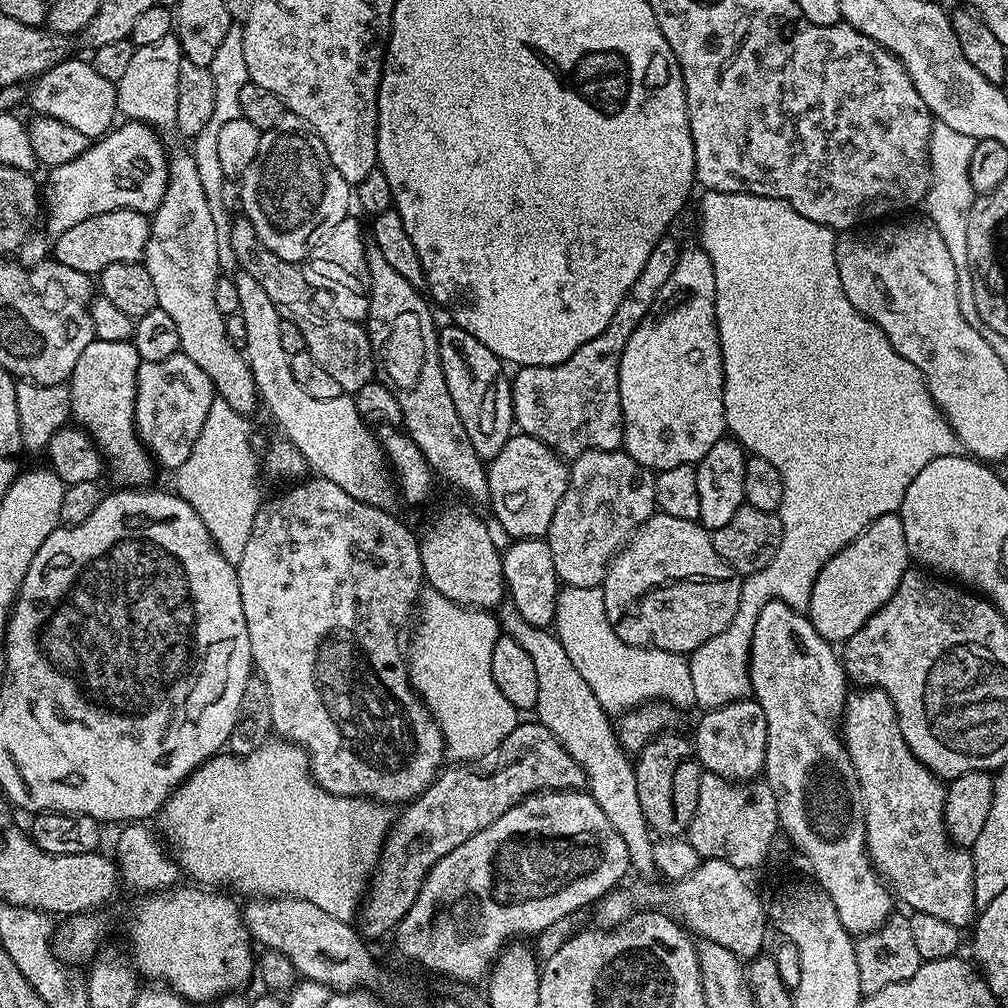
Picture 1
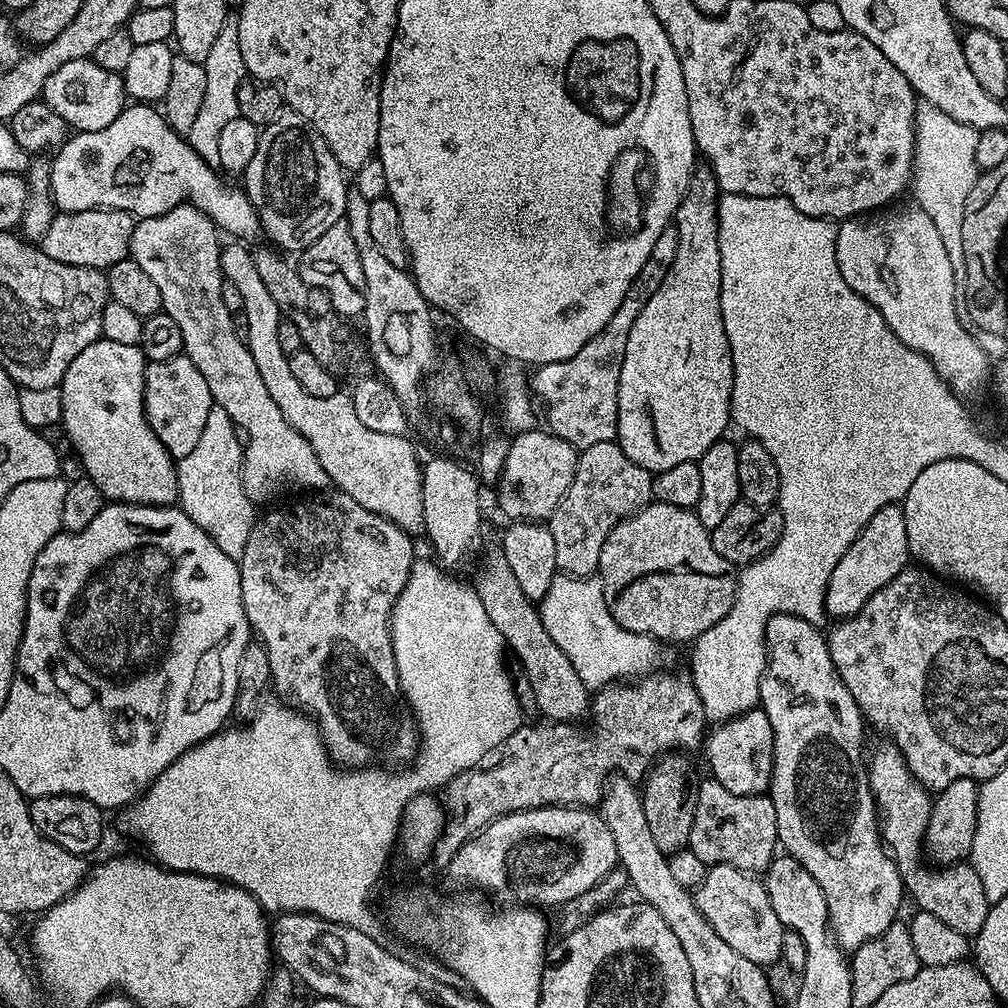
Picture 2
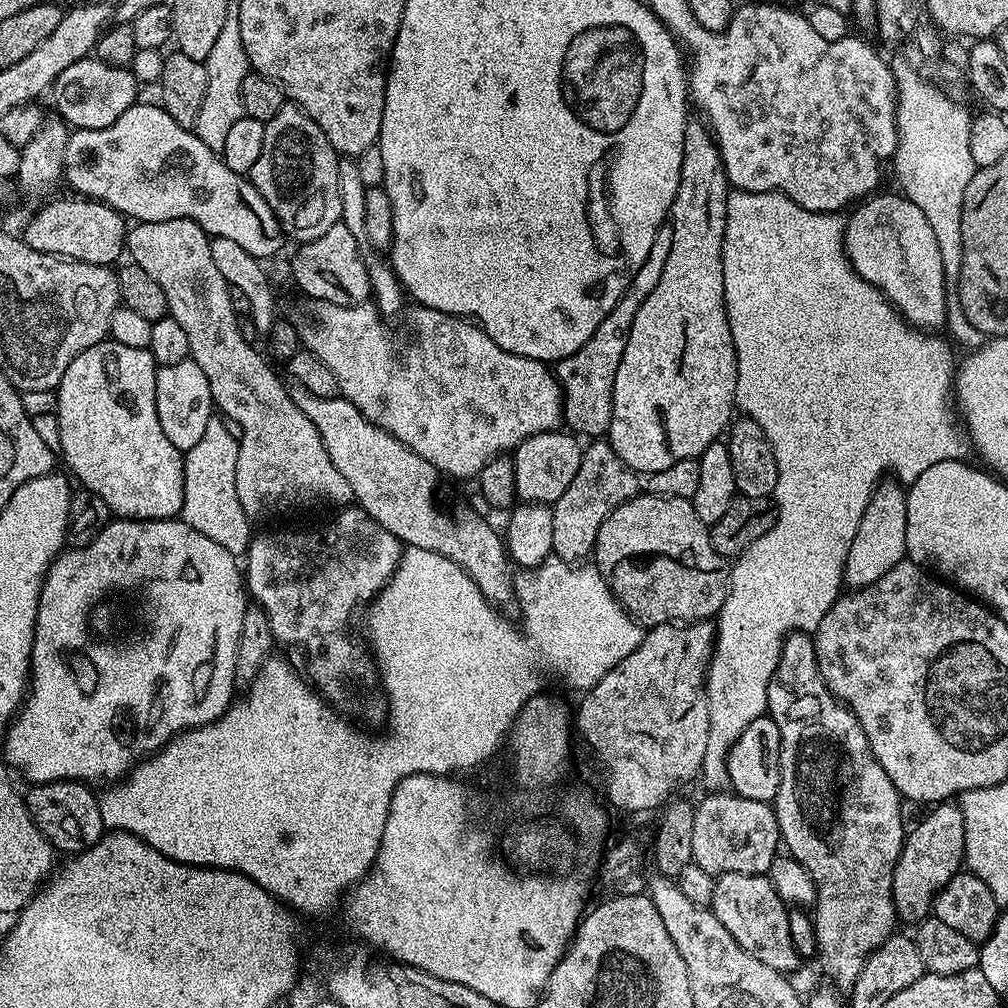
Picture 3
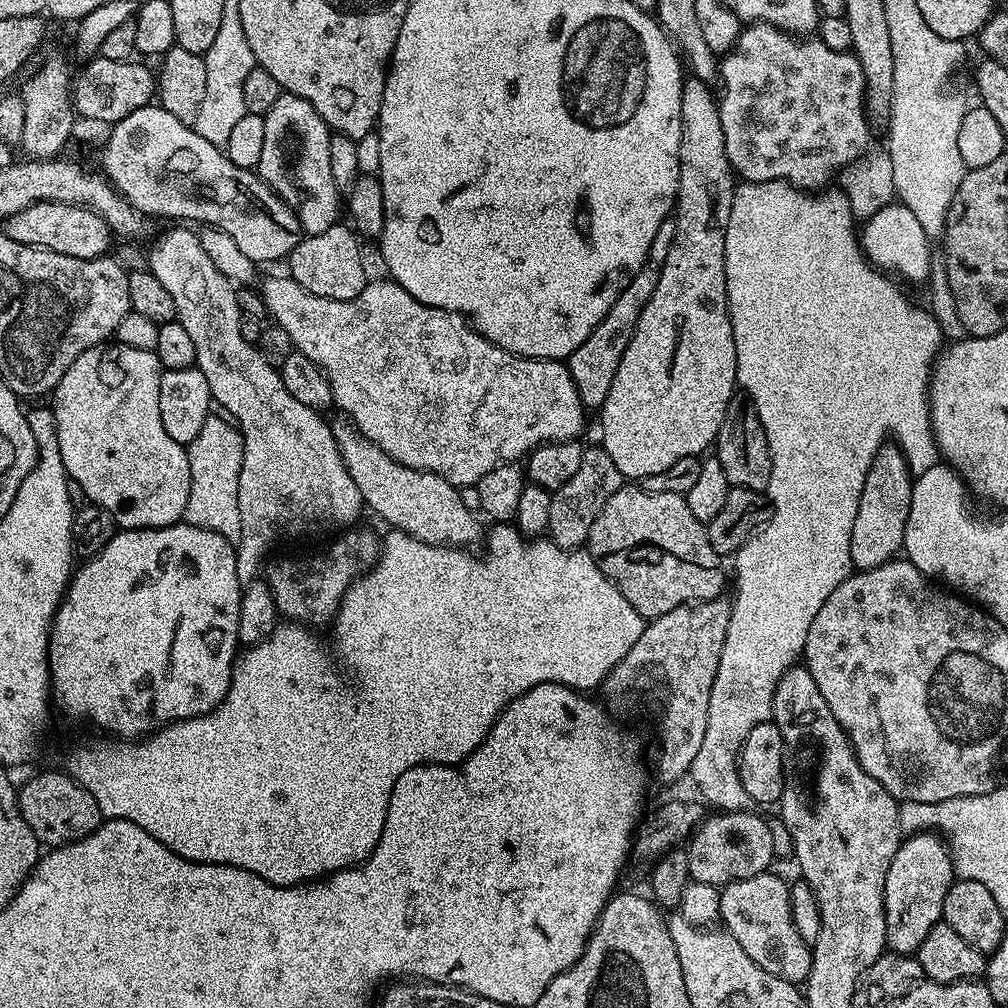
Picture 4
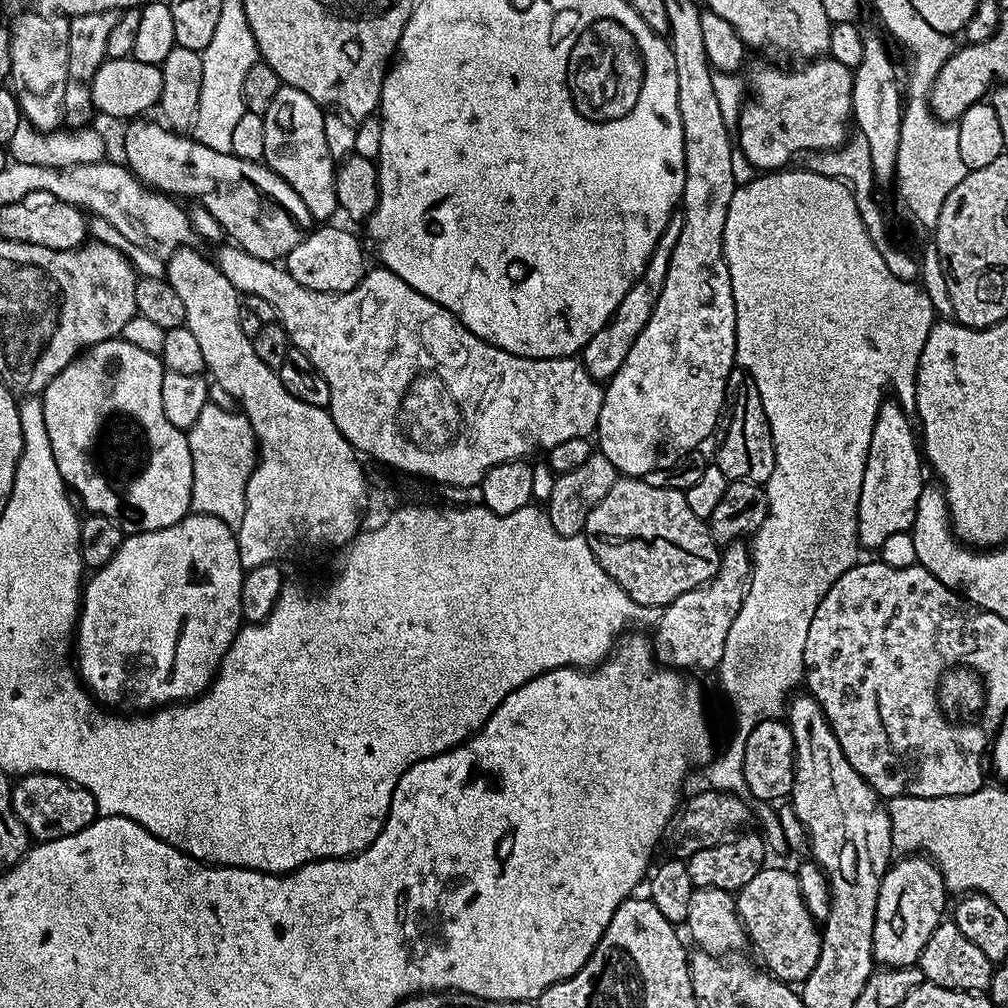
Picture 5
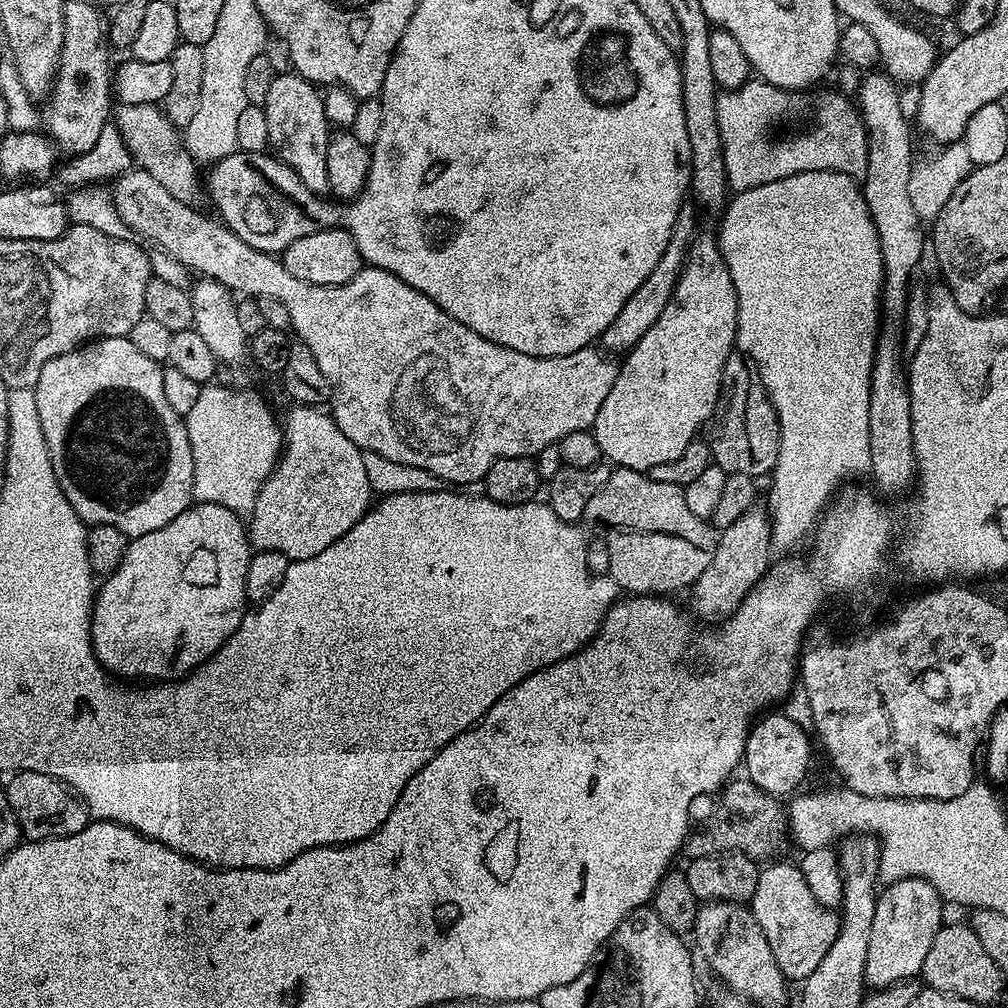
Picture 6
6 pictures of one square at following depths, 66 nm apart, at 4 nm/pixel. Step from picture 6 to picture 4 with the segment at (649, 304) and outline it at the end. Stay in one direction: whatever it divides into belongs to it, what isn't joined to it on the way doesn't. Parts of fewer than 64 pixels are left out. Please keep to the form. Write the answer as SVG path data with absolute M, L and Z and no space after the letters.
M669 218L658 226L658 234L654 234L654 242L650 242L648 261L640 267L640 273L618 294L618 302L610 306L606 318L598 322L596 329L570 354L566 361L572 380L580 395L585 409L598 410L606 402L606 394L610 394L610 382L614 382L614 374L618 374L618 362L622 362L622 354L626 354L626 346L630 346L630 338L634 338L634 330L646 302L650 302L650 294L654 294L654 286L658 286L658 278L662 266L666 262L666 254L670 254L670 242L674 242L675 219Z

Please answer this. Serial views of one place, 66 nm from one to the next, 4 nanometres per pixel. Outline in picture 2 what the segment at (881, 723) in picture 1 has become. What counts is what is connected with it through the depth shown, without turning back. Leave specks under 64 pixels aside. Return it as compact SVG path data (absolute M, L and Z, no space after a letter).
M884 742L884 745L870 756L866 767L868 785L876 795L880 834L892 859L896 861L896 869L904 879L905 893L916 903L915 907L919 911L934 914L934 918L946 922L946 926L958 930L958 934L969 938L976 937L986 923L986 914L990 907L986 890L982 890L982 878L978 878L971 863L929 866L922 855L924 831L928 825L933 801L928 789L916 781L914 774L910 774L903 754L891 742Z

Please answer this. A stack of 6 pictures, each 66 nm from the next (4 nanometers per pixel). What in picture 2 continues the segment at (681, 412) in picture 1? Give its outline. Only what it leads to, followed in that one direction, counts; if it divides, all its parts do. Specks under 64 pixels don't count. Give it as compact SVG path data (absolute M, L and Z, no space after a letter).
M697 167L674 217L678 254L674 254L674 262L660 285L640 304L638 318L634 318L634 326L630 326L630 338L626 338L626 354L618 382L615 441L630 462L638 462L638 466L653 474L670 470L670 466L678 466L678 462L699 461L700 456L727 433L724 431L728 424L730 428L734 366L720 301L722 254L718 250L716 206L721 195L714 174L707 167Z

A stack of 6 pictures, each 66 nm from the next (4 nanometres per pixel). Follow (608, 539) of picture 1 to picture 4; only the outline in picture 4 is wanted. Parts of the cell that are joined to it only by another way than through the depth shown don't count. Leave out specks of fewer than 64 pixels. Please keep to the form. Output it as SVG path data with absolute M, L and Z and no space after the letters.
M585 447L582 463L578 465L574 478L570 478L570 482L552 492L547 535L559 548L576 550L587 545L594 518L598 518L602 506L606 506L608 499L625 487L625 484L626 478L620 473L618 466L614 466L614 461L611 460L610 454L606 454L604 447Z

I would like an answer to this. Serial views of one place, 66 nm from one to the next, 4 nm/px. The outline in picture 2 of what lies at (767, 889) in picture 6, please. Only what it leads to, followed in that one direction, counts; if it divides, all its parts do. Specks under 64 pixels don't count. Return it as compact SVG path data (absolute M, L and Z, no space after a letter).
M713 864L702 883L696 885L694 895L698 910L714 926L714 934L738 950L742 958L750 958L750 962L761 966L780 960L786 929L778 914L774 914L774 906L770 906L770 894L766 894L763 879L729 864Z

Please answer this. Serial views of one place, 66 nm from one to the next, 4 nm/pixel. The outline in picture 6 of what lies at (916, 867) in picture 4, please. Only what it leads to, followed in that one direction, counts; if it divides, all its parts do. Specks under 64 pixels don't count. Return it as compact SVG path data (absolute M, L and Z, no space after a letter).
M914 876L905 880L893 880L885 888L888 889L885 892L883 889L876 897L874 922L870 922L870 938L866 946L864 982L872 990L897 984L899 980L919 977L924 971L926 954L930 954L930 946L934 946L934 938L946 920L944 917L945 901L941 900L938 890L934 890L930 882Z

